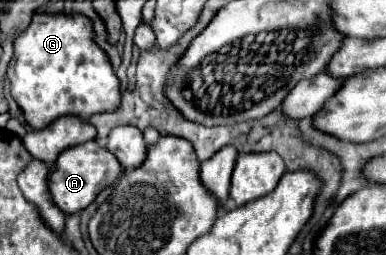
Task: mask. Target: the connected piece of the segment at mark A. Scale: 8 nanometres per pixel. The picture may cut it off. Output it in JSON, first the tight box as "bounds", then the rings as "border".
{"bounds":[47,141,121,215],"border":[[[87,141],[87,143],[65,149],[57,157],[57,161],[49,169],[47,187],[49,187],[55,207],[59,207],[65,215],[73,215],[73,213],[89,207],[107,185],[115,183],[119,173],[121,173],[119,161],[97,141]]]}

